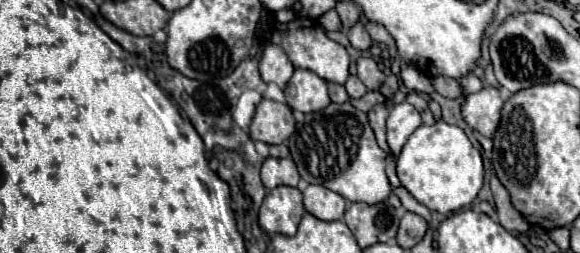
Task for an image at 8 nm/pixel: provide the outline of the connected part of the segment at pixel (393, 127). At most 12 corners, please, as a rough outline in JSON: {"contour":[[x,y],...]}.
{"contour":[[409,102],[391,110],[387,144],[399,156],[421,116]]}

